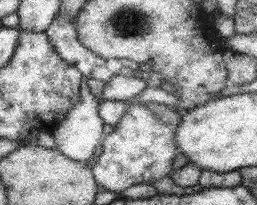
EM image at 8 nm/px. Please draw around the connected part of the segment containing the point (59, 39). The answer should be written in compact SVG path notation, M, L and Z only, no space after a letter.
M54 17L52 22L43 30L54 50L61 58L87 79L100 81L103 85L112 78L112 72L106 69L105 59L90 53L77 38L76 27L72 20Z

